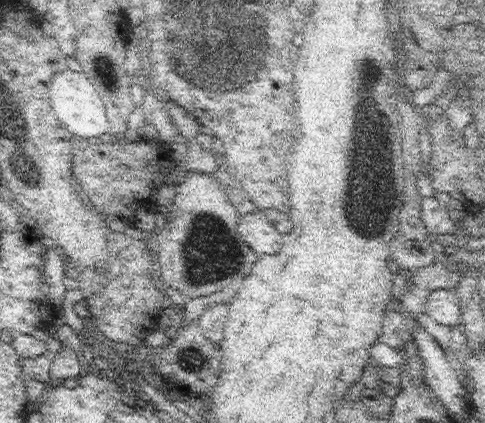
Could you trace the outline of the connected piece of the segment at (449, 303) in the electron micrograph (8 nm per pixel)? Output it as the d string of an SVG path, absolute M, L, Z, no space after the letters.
M449 287L440 288L430 294L425 314L432 316L438 324L454 326L454 324L458 324L460 313L459 298L454 293L454 290Z

